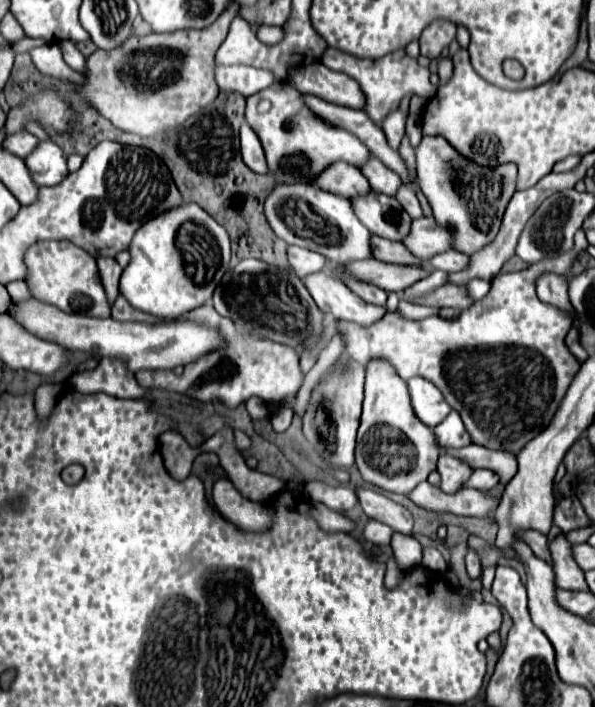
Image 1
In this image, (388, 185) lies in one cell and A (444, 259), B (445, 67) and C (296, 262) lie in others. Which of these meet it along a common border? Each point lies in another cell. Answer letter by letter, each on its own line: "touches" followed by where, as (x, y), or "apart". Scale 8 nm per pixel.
A: apart
B: apart
C: apart

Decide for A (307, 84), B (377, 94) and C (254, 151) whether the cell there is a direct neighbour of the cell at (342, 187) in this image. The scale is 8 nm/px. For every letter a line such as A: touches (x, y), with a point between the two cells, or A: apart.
A: apart
B: apart
C: apart

